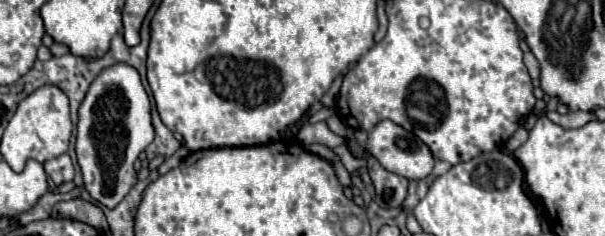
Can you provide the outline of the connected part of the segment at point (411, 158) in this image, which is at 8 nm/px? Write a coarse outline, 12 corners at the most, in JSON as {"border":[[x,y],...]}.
{"border":[[393,121],[369,133],[367,149],[387,171],[425,179],[435,157]]}

